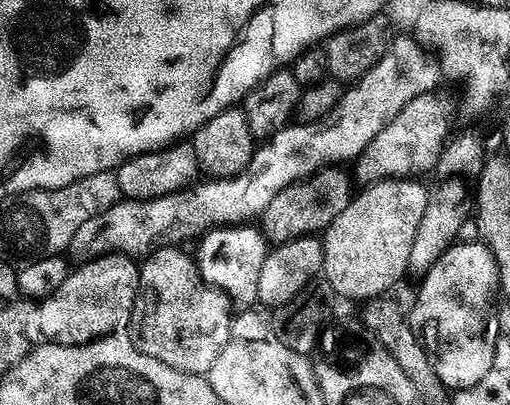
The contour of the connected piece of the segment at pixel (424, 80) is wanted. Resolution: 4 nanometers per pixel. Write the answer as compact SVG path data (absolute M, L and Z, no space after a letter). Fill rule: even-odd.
M414 36L399 37L396 41L394 38L382 59L365 76L359 78L357 83L344 88L337 107L333 107L330 115L324 117L322 121L315 121L312 125L292 123L281 131L277 131L272 137L266 138L256 148L245 171L241 171L235 177L203 179L182 189L180 193L161 195L157 199L148 201L120 199L113 207L109 207L109 211L101 211L101 215L93 215L93 219L81 223L77 235L73 235L69 253L72 253L76 257L74 260L79 263L91 261L95 257L103 257L107 253L124 253L127 257L143 259L157 252L158 249L182 246L184 244L182 241L187 241L190 237L198 238L208 229L238 225L258 218L265 211L265 207L269 207L269 203L277 196L277 191L285 191L285 187L307 180L311 174L319 172L320 169L334 166L336 163L347 163L358 157L359 153L371 142L373 135L377 135L377 131L384 129L393 119L393 115L397 115L397 111L401 111L410 101L417 99L417 95L432 92L436 88L435 83L440 81L441 74L438 64L426 55L428 56Z

